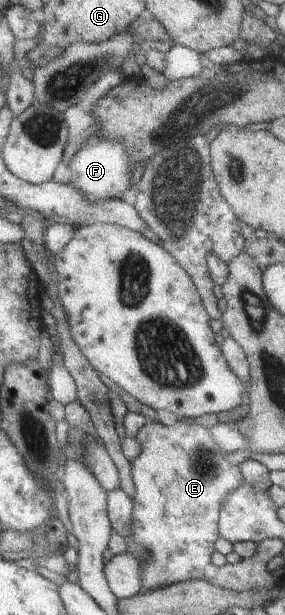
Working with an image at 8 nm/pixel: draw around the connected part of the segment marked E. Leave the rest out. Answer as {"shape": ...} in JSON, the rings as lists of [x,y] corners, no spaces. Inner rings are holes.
{"shape":[[[146,421],[140,428],[137,435],[137,440],[141,445],[141,454],[135,460],[131,461],[132,475],[136,486],[135,511],[133,515],[133,526],[131,527],[131,534],[126,538],[126,551],[132,552],[140,561],[143,573],[144,590],[150,591],[152,589],[164,588],[175,583],[190,581],[191,579],[204,579],[206,569],[212,561],[212,553],[216,551],[216,541],[220,539],[221,533],[219,530],[219,519],[223,511],[223,503],[227,497],[235,491],[237,487],[243,484],[245,477],[239,464],[232,465],[228,463],[228,452],[224,451],[219,443],[213,438],[211,431],[204,426],[197,424],[187,424],[186,422],[177,421],[175,424],[168,426],[161,422]]]}

